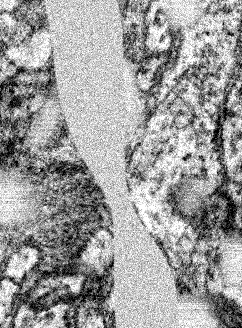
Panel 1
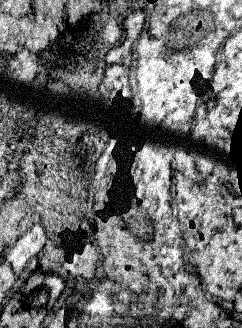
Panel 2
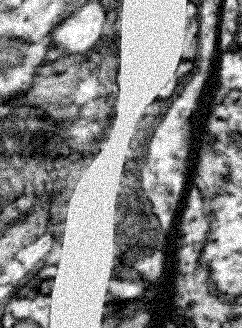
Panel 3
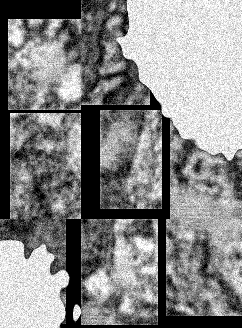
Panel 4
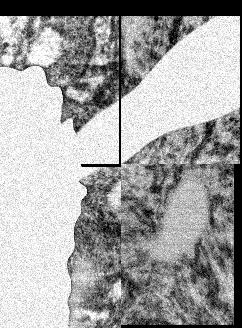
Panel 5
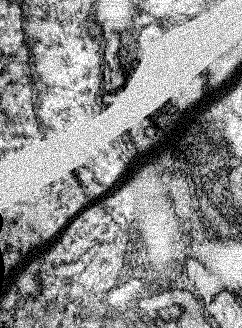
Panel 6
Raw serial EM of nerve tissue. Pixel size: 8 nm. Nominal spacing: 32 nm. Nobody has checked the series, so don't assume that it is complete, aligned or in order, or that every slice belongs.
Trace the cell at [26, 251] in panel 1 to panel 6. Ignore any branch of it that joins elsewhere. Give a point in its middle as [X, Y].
[207, 284]

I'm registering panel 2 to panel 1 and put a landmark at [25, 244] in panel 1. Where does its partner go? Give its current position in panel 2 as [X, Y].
[39, 220]

